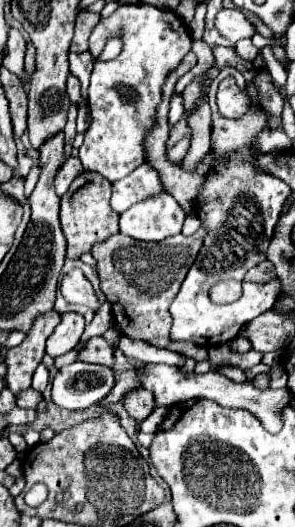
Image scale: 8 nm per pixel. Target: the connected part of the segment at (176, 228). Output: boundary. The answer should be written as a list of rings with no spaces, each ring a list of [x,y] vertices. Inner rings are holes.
[[[158,194],[124,214],[120,214],[120,232],[144,242],[160,242],[182,230],[186,210],[170,196]]]

